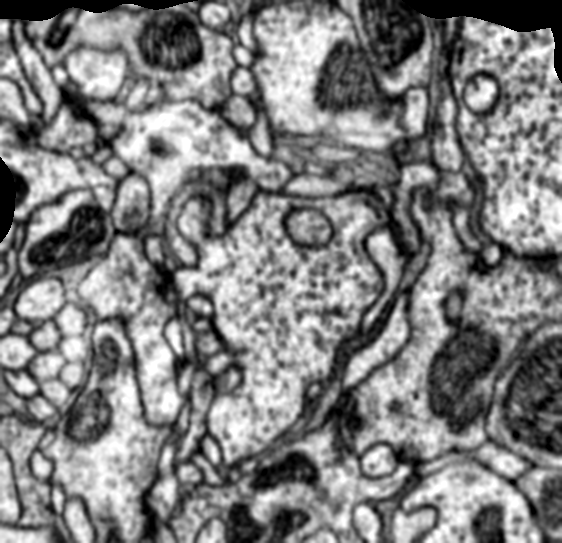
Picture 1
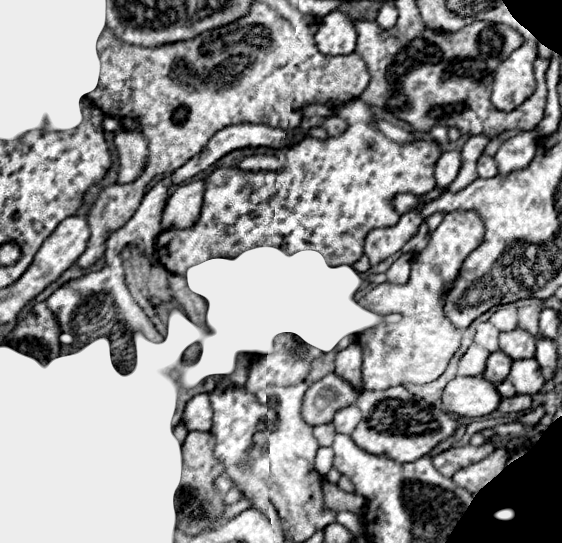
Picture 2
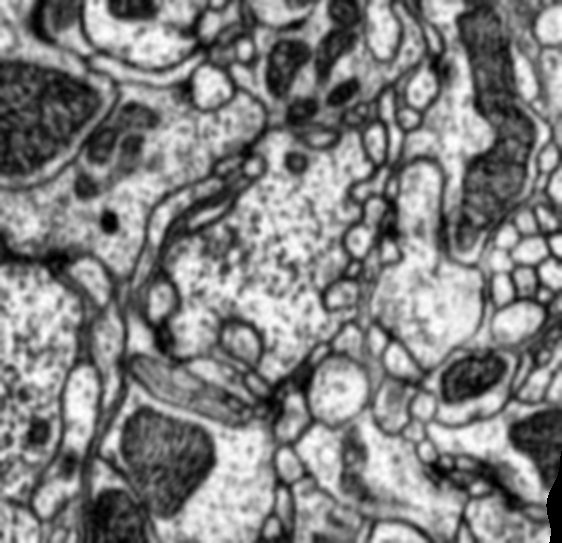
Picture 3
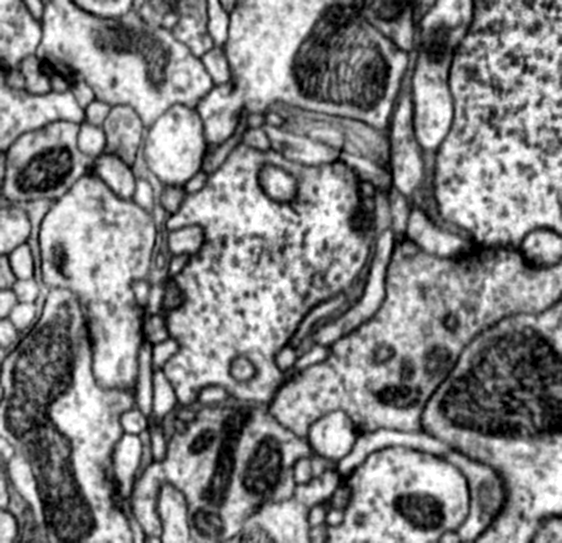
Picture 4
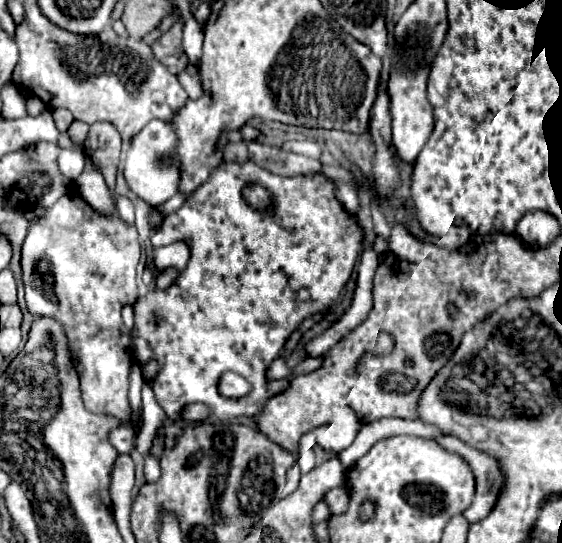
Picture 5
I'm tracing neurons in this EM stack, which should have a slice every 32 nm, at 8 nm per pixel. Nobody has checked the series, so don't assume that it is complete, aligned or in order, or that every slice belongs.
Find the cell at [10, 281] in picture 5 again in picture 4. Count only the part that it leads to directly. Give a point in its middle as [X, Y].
[21, 260]

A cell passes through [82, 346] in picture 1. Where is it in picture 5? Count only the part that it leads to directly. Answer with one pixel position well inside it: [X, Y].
[12, 316]

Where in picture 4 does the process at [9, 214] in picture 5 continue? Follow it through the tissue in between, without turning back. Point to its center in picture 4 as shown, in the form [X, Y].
[44, 164]

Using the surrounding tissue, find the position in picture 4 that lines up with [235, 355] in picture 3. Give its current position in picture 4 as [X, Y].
[283, 169]

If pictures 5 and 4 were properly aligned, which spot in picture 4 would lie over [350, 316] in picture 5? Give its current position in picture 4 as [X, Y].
[363, 306]

